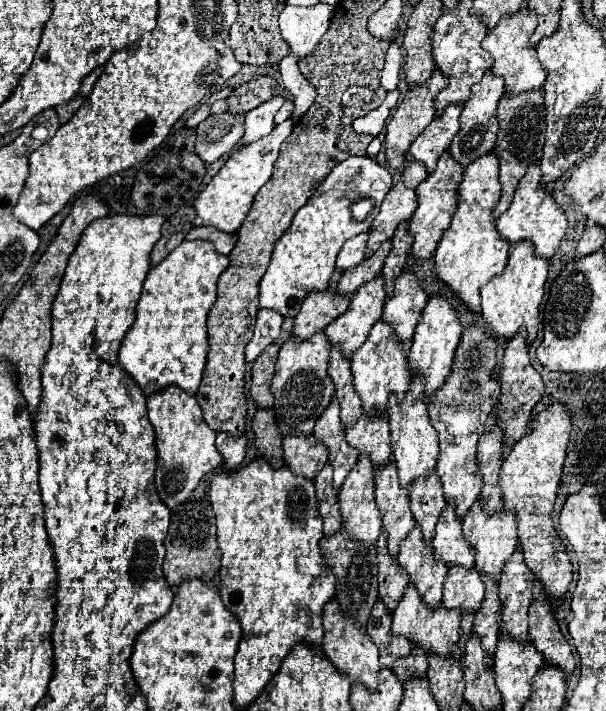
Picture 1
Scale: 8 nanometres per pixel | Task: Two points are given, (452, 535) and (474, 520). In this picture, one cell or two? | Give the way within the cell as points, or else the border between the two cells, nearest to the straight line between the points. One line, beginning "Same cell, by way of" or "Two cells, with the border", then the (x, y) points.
Two cells, with the border (461, 521), (464, 538), (468, 541), (468, 544), (471, 544), (473, 551), (475, 551), (475, 568)

